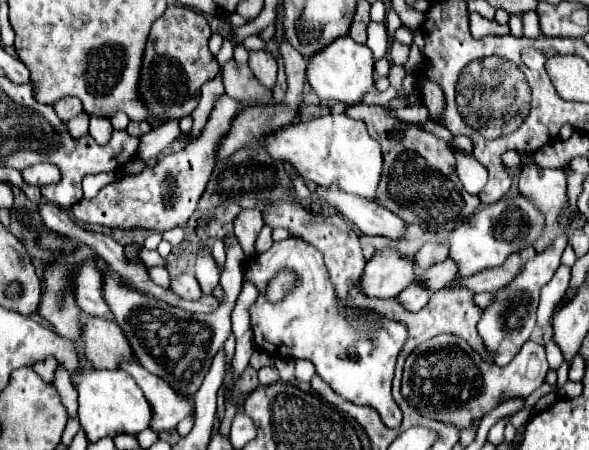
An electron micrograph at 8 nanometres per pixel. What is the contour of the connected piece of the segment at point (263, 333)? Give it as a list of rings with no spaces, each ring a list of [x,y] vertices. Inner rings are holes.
[[[286,238],[282,242],[274,242],[274,246],[268,252],[258,254],[256,260],[258,260],[258,266],[244,266],[244,282],[258,284],[258,298],[248,310],[256,348],[260,348],[276,358],[288,356],[288,358],[312,360],[318,376],[324,382],[328,382],[342,398],[346,398],[354,404],[360,404],[360,406],[376,408],[382,416],[382,422],[388,428],[400,428],[402,410],[394,402],[390,388],[392,388],[396,358],[402,350],[402,344],[406,342],[406,328],[402,328],[402,324],[394,324],[394,320],[384,322],[380,316],[374,316],[370,312],[342,312],[336,306],[334,286],[330,284],[322,254],[300,238]],[[286,270],[290,270],[298,278],[294,282],[294,288],[280,302],[268,302],[266,286],[278,272],[286,272]]]

